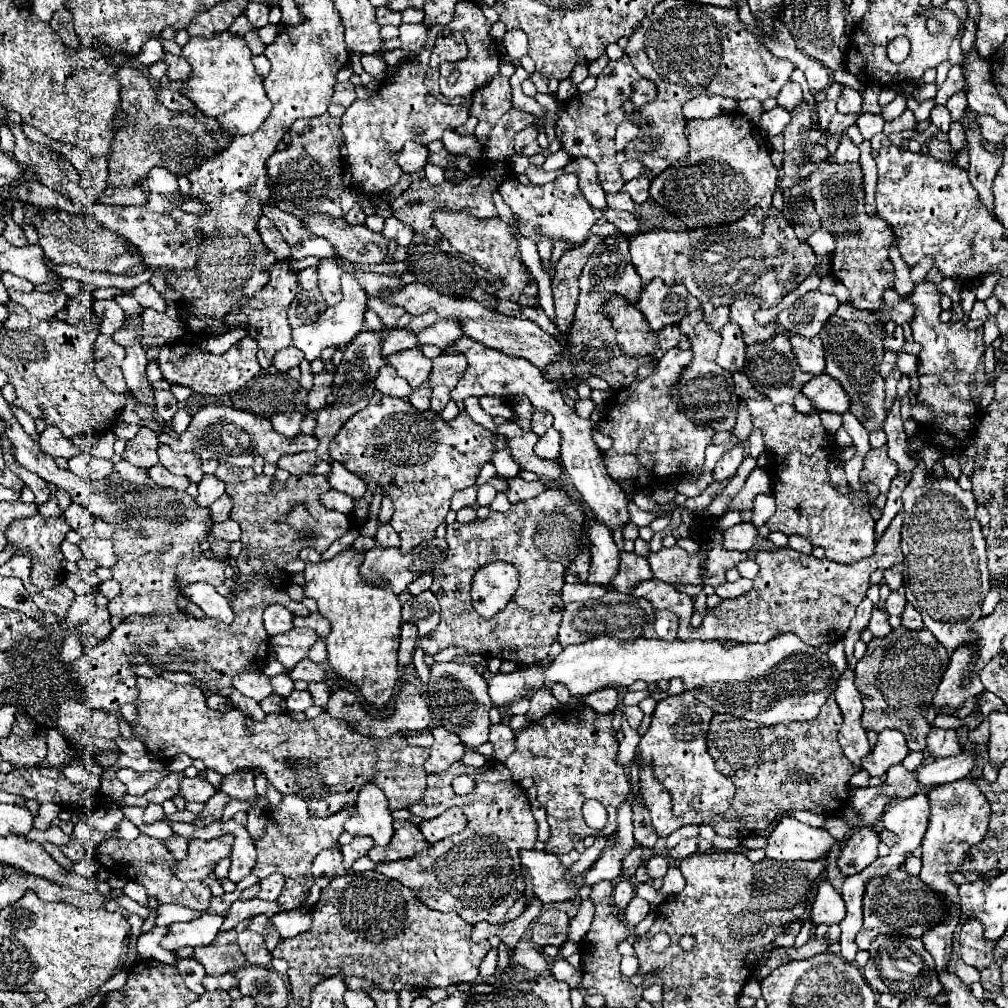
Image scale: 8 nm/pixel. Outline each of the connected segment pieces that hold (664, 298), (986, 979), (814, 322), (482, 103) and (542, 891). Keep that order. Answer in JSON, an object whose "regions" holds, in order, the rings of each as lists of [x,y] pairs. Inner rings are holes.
{"regions":[[[[662,279],[650,281],[638,299],[638,309],[650,323],[652,331],[660,331],[666,325],[680,323],[680,319],[700,307],[700,301],[692,295],[682,285],[668,287],[662,283]]],[[[976,917],[964,919],[964,925],[960,929],[960,957],[964,963],[976,967],[980,971],[980,983],[986,991],[1000,993],[1002,991],[1002,979],[1000,979],[1000,965],[994,959],[994,947],[996,941],[988,941],[982,935],[984,927],[980,919]]],[[[818,289],[811,290],[800,297],[788,311],[782,311],[778,315],[778,323],[790,333],[814,337],[837,309],[838,299],[834,295],[823,294]]],[[[496,75],[488,85],[484,85],[474,93],[470,115],[478,119],[474,135],[478,137],[480,143],[488,141],[490,129],[510,109],[512,109],[512,91],[508,79],[502,75]]],[[[520,851],[520,861],[532,877],[534,895],[544,903],[572,901],[578,897],[578,883],[564,881],[564,867],[558,857],[546,851]]]]}

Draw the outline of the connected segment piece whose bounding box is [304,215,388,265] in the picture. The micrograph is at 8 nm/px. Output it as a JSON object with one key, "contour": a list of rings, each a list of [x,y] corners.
{"contour":[[[312,215],[312,219],[304,221],[304,229],[328,239],[344,261],[374,265],[382,263],[388,253],[388,239],[370,231],[366,225],[348,225],[344,219]]]}

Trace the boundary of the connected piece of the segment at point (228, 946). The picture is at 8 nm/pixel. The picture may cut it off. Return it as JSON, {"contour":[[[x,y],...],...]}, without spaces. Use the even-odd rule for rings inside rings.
{"contour":[[[236,931],[218,933],[216,943],[196,949],[194,959],[198,959],[206,967],[208,975],[218,977],[224,973],[236,973],[240,967],[246,965],[246,957],[236,943],[236,935]]]}

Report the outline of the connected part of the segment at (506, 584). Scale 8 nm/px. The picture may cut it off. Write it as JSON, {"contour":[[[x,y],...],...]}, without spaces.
{"contour":[[[504,561],[486,563],[472,579],[472,605],[484,619],[500,613],[519,585],[516,567]]]}

